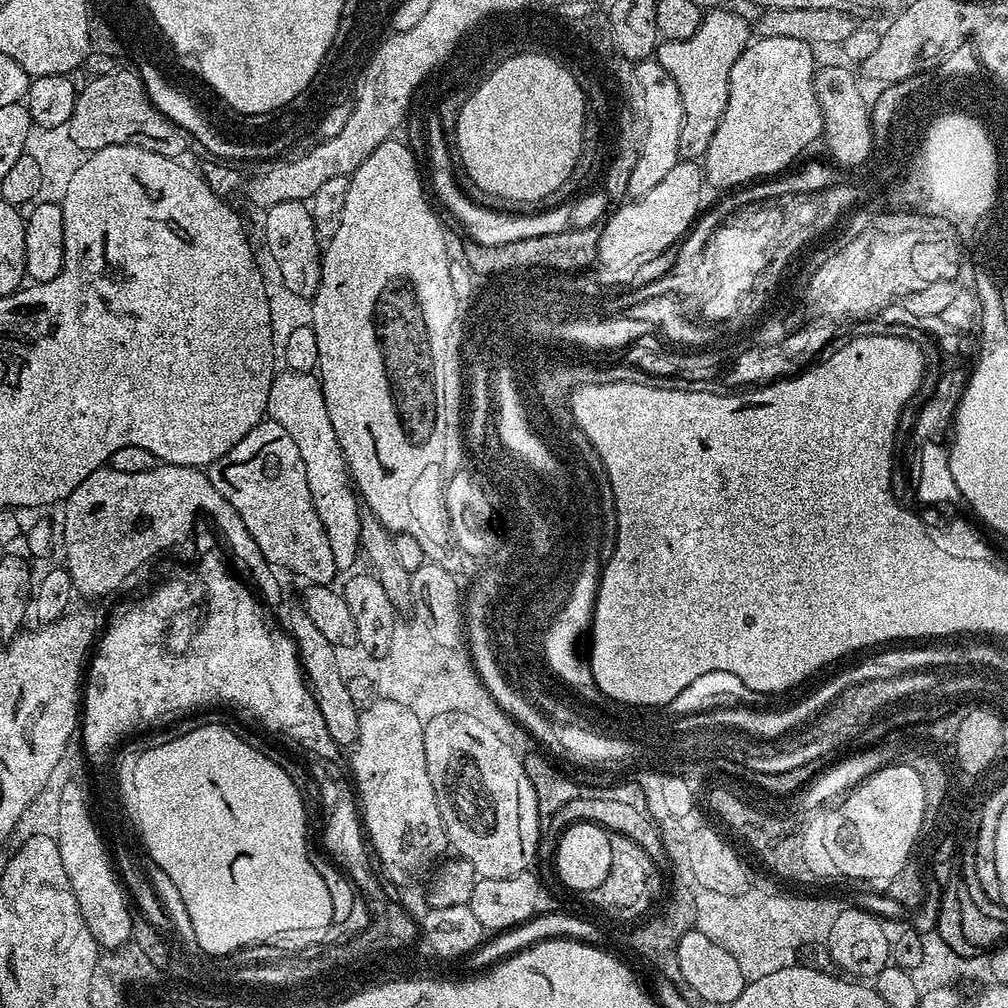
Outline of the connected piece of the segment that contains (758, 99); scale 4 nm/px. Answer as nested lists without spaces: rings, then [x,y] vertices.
[[[765,36],[753,39],[745,48],[743,54],[734,62],[730,70],[730,94],[728,105],[722,114],[722,122],[718,122],[718,130],[714,130],[714,138],[710,142],[708,152],[702,158],[702,171],[709,185],[717,184],[724,190],[732,190],[737,186],[747,185],[749,182],[759,181],[761,178],[772,178],[785,170],[791,169],[792,159],[799,154],[803,148],[808,148],[812,143],[819,141],[824,135],[824,111],[820,108],[818,94],[816,93],[816,70],[818,61],[814,53],[813,45],[806,42],[798,42],[798,38],[766,38]]]

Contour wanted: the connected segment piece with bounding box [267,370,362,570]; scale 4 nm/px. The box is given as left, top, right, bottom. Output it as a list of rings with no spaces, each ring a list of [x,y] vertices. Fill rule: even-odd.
[[[277,371],[270,386],[267,415],[278,422],[278,426],[283,426],[298,445],[298,454],[302,454],[302,463],[306,466],[310,498],[314,502],[314,510],[318,510],[318,520],[326,530],[326,538],[330,538],[330,550],[334,553],[337,569],[355,569],[356,559],[361,559],[362,556],[362,500],[354,487],[354,479],[342,454],[338,434],[334,434],[330,413],[326,411],[326,398],[322,394],[319,375],[311,372]]]

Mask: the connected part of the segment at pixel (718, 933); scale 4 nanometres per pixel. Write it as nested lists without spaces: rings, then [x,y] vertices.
[[[701,888],[696,892],[692,896],[695,929],[733,955],[745,983],[793,967],[797,963],[798,950],[818,942],[825,943],[831,927],[847,908],[845,901],[832,898],[782,896],[754,888],[737,896],[716,894]]]

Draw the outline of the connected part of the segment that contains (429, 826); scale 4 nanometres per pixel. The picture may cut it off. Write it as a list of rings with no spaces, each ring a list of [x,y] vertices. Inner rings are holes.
[[[377,698],[369,708],[360,713],[360,737],[356,739],[351,752],[350,776],[354,781],[362,823],[375,859],[378,864],[380,859],[385,874],[394,883],[418,883],[424,875],[427,877],[441,863],[443,852],[447,853],[450,848],[442,814],[438,810],[434,786],[430,782],[430,770],[426,770],[424,723],[406,706],[393,700]]]

